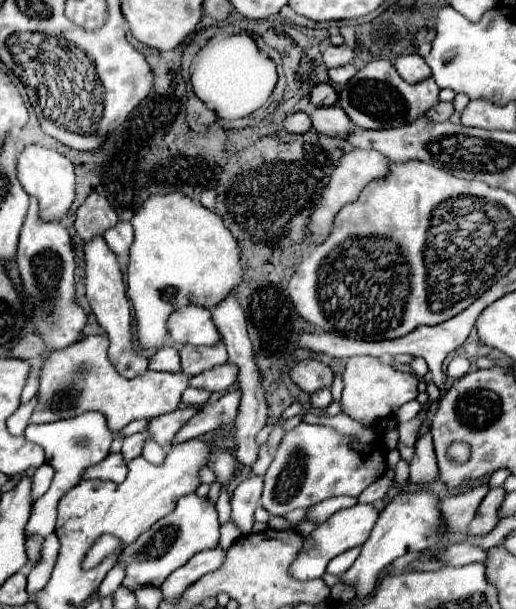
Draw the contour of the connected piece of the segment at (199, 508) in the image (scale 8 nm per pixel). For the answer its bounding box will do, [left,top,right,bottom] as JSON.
[82,493,220,591]

